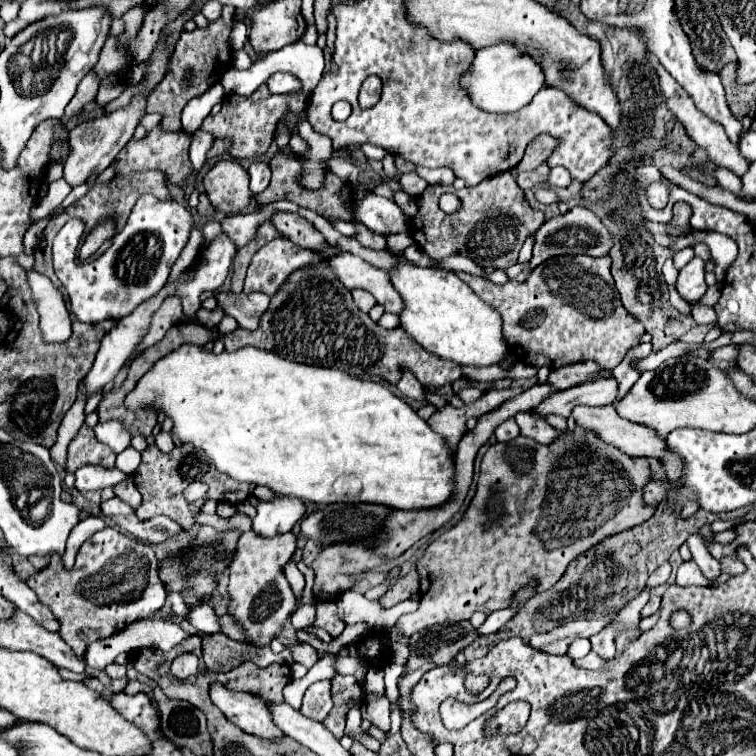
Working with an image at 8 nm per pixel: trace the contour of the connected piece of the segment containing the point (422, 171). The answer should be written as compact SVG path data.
M418 166L416 172L418 172L418 176L422 176L428 184L452 186L454 180L456 180L456 176L454 176L454 172L450 172L450 168L436 168L436 170L432 170L432 168L422 168L422 166Z

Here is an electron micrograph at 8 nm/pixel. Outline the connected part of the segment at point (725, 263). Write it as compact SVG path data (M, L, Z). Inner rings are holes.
M694 230L690 234L686 234L684 238L676 240L674 244L670 244L674 250L686 248L694 242L704 242L706 246L710 246L712 252L712 260L716 262L716 278L718 284L724 284L724 276L726 276L726 268L736 260L738 256L738 246L736 242L732 242L728 236L718 234L718 232L702 232L702 230Z

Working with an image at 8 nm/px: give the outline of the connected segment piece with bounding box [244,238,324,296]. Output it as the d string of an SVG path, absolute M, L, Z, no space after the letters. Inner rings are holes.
M274 238L252 256L244 280L244 292L264 292L274 296L292 272L304 268L318 256L324 256L324 252L300 248L286 238Z

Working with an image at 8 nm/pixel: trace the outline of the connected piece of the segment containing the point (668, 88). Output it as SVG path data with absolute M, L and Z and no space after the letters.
M646 54L646 60L654 66L654 70L656 70L656 74L658 74L658 84L660 84L660 92L662 92L662 96L664 96L664 102L666 102L666 108L674 114L674 118L678 120L678 122L682 122L684 124L684 128L686 128L686 134L708 154L708 158L710 158L710 162L712 164L716 164L716 166L722 166L722 168L728 168L728 170L732 170L736 176L742 176L746 170L748 170L748 166L750 166L750 162L746 162L742 156L740 156L740 152L738 152L738 148L726 138L726 134L724 134L724 128L718 124L718 122L714 122L714 120L710 120L710 118L706 118L696 106L694 106L694 102L690 100L690 96L678 86L678 82L658 64L658 58L654 56L654 54Z

